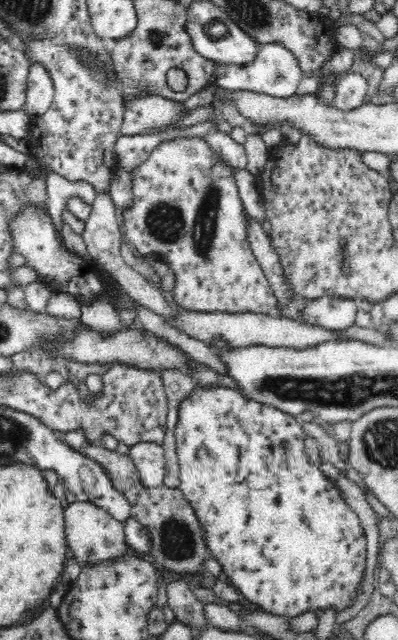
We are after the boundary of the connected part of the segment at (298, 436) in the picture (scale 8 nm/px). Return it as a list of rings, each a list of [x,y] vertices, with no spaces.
[[[216,383],[196,385],[195,389],[180,402],[175,428],[180,479],[178,487],[194,507],[198,520],[204,527],[204,537],[206,537],[210,554],[223,567],[223,577],[240,591],[242,600],[252,602],[272,614],[290,616],[291,618],[304,614],[308,609],[317,608],[323,612],[333,608],[336,612],[340,612],[348,606],[352,606],[352,600],[356,597],[358,587],[365,575],[367,559],[367,538],[361,520],[343,499],[334,481],[324,475],[318,466],[308,464],[308,458],[304,452],[306,437],[302,430],[302,424],[297,421],[296,416],[272,405],[262,404],[260,401],[242,396],[237,389],[226,387],[226,385],[216,385]]]

